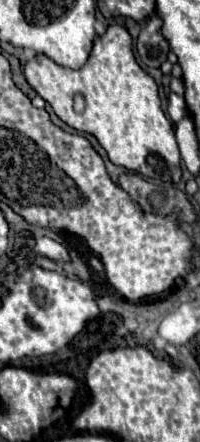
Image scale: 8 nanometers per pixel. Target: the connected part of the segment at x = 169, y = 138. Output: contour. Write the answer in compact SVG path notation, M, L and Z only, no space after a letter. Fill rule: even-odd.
M111 24L101 36L97 36L93 40L89 60L79 70L59 66L45 54L37 54L25 64L23 72L31 88L47 104L51 104L53 112L65 124L75 130L89 132L99 140L113 164L133 170L149 180L169 184L181 180L181 158L175 130L161 110L159 88L155 80L137 64L133 56L133 40L123 26ZM77 92L85 96L83 112L75 112L73 108L73 94Z

